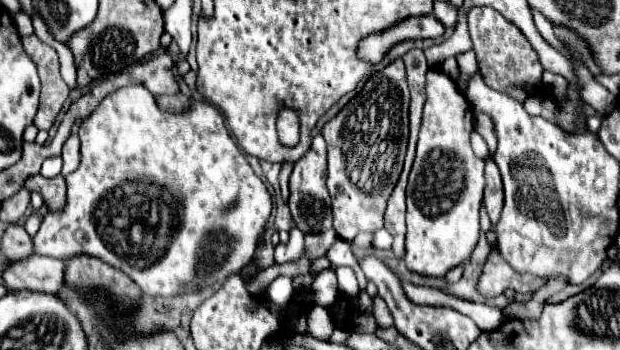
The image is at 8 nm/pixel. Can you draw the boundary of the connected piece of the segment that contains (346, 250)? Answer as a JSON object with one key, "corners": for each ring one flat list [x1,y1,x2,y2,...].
{"corners":[[339,238,330,247,326,253,326,257,329,259,334,268,340,266,352,267,355,271,360,291,365,290,368,280,360,269,358,261,351,250,349,242]]}

